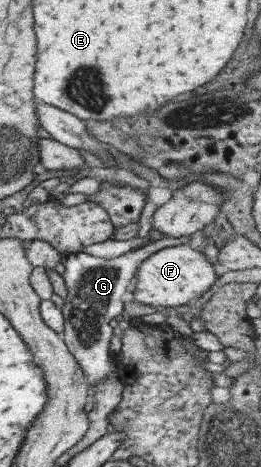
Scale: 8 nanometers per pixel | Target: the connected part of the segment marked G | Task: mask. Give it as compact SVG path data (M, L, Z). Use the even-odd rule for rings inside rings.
M141 246L112 259L103 259L80 251L63 255L59 260L64 266L61 277L66 288L66 296L60 308L63 316L60 337L81 368L82 376L88 384L89 398L84 407L86 412L93 405L93 386L116 370L114 358L112 361L108 359L108 353L111 354L109 342L116 334L113 318L121 313L122 303L131 288L135 270L145 257Z

